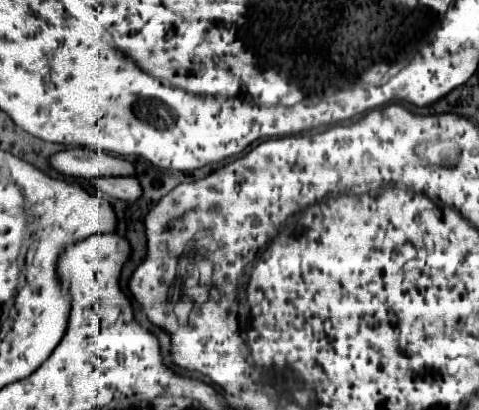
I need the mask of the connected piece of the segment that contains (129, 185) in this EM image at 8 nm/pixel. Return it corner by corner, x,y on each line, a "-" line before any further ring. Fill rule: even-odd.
107,177
107,179
93,179
91,185
109,197
121,199
121,201
137,201
143,195
141,183
135,177

